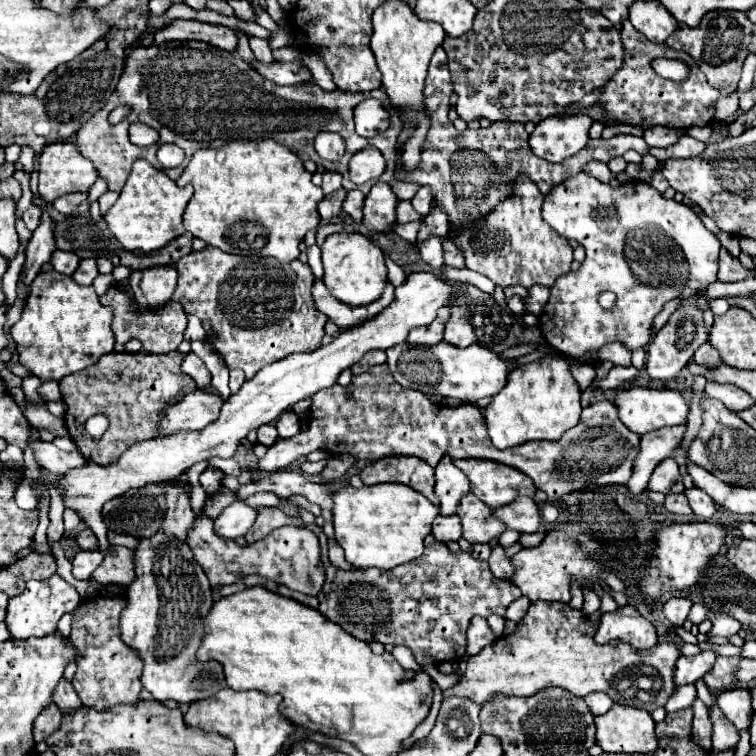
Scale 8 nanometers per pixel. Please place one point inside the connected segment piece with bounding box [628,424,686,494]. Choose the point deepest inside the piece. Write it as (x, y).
(657, 445)

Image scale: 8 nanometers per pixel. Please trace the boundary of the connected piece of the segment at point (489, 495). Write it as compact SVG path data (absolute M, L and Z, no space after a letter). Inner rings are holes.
M460 458L454 460L470 480L470 492L480 498L490 508L498 508L502 504L512 502L518 496L534 496L534 482L516 468L508 468L506 464L498 464L494 460L474 460Z

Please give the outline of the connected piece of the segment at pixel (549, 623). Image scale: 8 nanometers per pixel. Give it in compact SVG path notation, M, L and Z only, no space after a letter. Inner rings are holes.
M532 602L510 636L498 638L494 644L482 648L482 652L470 656L462 680L446 690L444 698L456 694L484 704L498 692L532 696L542 688L560 686L576 696L606 692L616 704L652 712L664 706L676 692L674 664L680 652L672 642L638 652L638 648L630 648L630 644L622 644L620 640L598 646L592 638L594 626L583 612L572 610L566 602Z

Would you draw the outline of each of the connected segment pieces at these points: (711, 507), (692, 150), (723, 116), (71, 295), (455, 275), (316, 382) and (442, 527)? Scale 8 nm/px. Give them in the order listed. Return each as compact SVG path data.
M686 488L684 494L686 494L686 498L690 502L690 508L694 510L694 516L696 518L710 520L714 516L716 504L714 504L714 500L706 492L702 492L698 488Z
M682 136L682 140L678 140L674 146L658 150L658 148L650 148L648 152L658 158L658 160L668 160L668 158L694 158L700 156L706 150L706 144L692 138L692 136Z
M728 94L728 96L720 96L716 100L716 116L714 120L730 120L736 116L738 110L738 94Z
M52 270L40 272L34 284L30 284L22 318L10 328L10 336L16 342L20 364L26 370L40 380L60 382L64 376L96 364L100 356L114 350L110 322L112 310L100 304L94 286L80 286L72 276L62 276Z
M443 266L443 268L445 275L452 281L467 283L476 286L477 288L488 294L493 294L494 292L494 283L487 277L477 272L471 271L465 267L462 269L455 269Z
M414 272L406 276L406 282L394 290L394 300L388 308L380 312L380 316L374 316L366 320L364 324L358 324L354 328L344 330L342 334L334 336L334 342L328 346L320 346L314 352L308 354L290 354L258 372L252 380L246 380L242 388L232 394L218 416L216 422L208 424L202 430L194 432L176 432L174 436L162 436L162 440L144 440L142 444L130 446L116 462L108 466L98 466L94 462L88 462L80 470L72 470L60 480L64 506L76 510L86 526L96 532L98 536L98 550L108 550L108 536L106 526L102 522L102 504L110 498L116 498L124 494L130 488L140 488L148 482L160 482L160 480L176 480L188 466L208 460L212 456L220 458L234 458L238 446L248 436L248 432L258 430L260 426L276 420L282 412L286 412L292 404L314 396L318 390L330 388L338 374L346 368L350 368L354 362L358 362L366 352L370 350L388 350L400 342L406 340L410 328L426 326L434 320L438 308L450 304L454 298L454 292L458 292L458 284L440 280L434 274L426 272Z
M456 514L452 516L438 516L432 524L432 536L436 540L442 540L442 542L448 542L448 540L460 540L462 536L462 524L458 520Z

